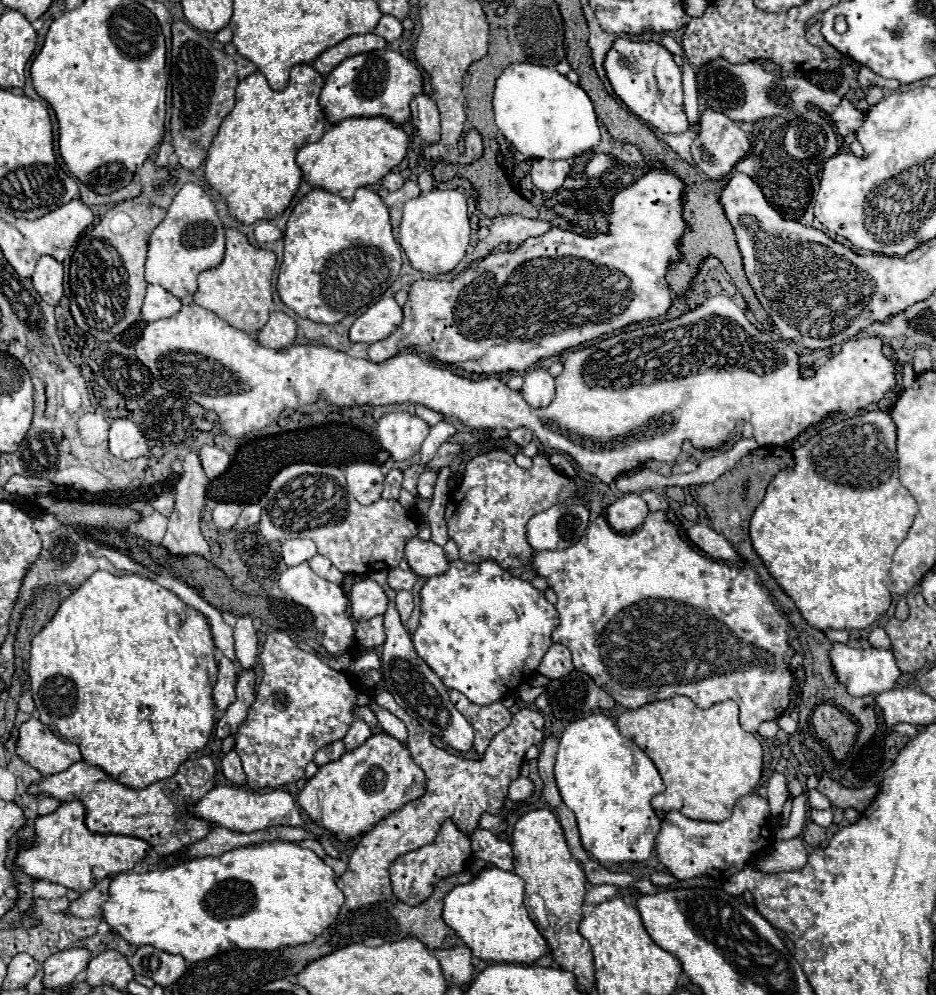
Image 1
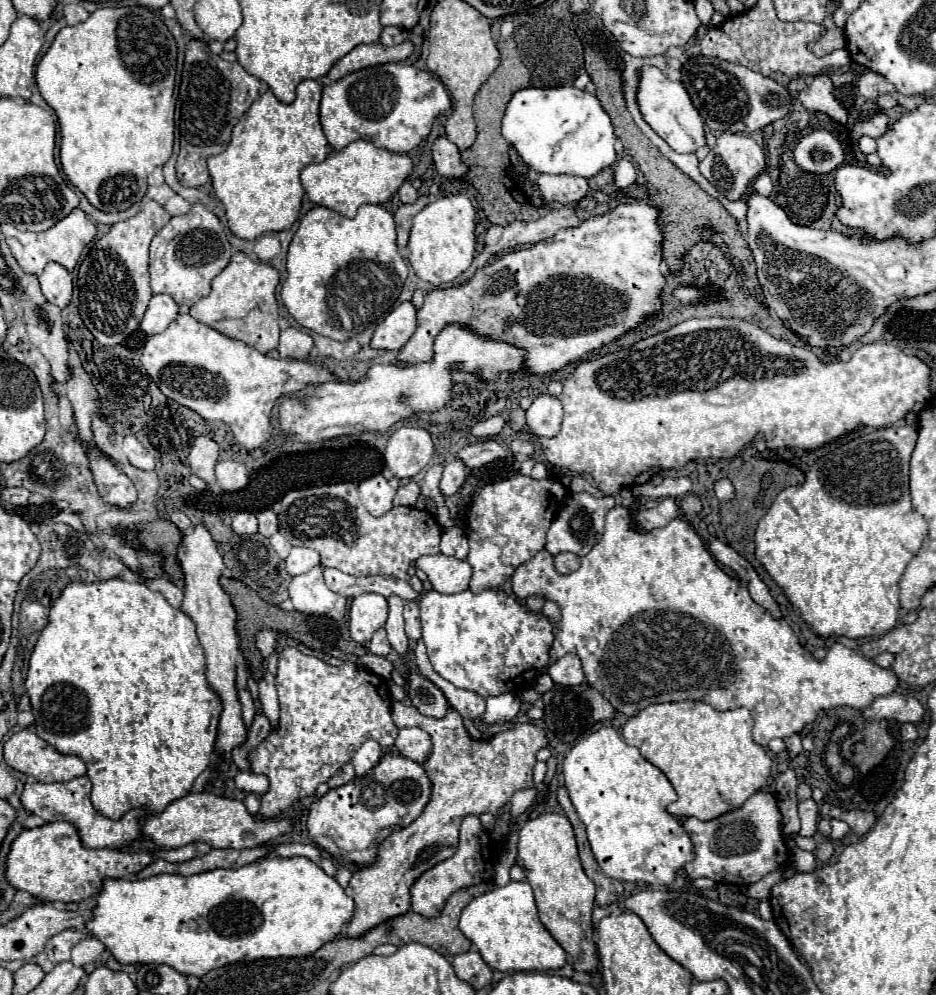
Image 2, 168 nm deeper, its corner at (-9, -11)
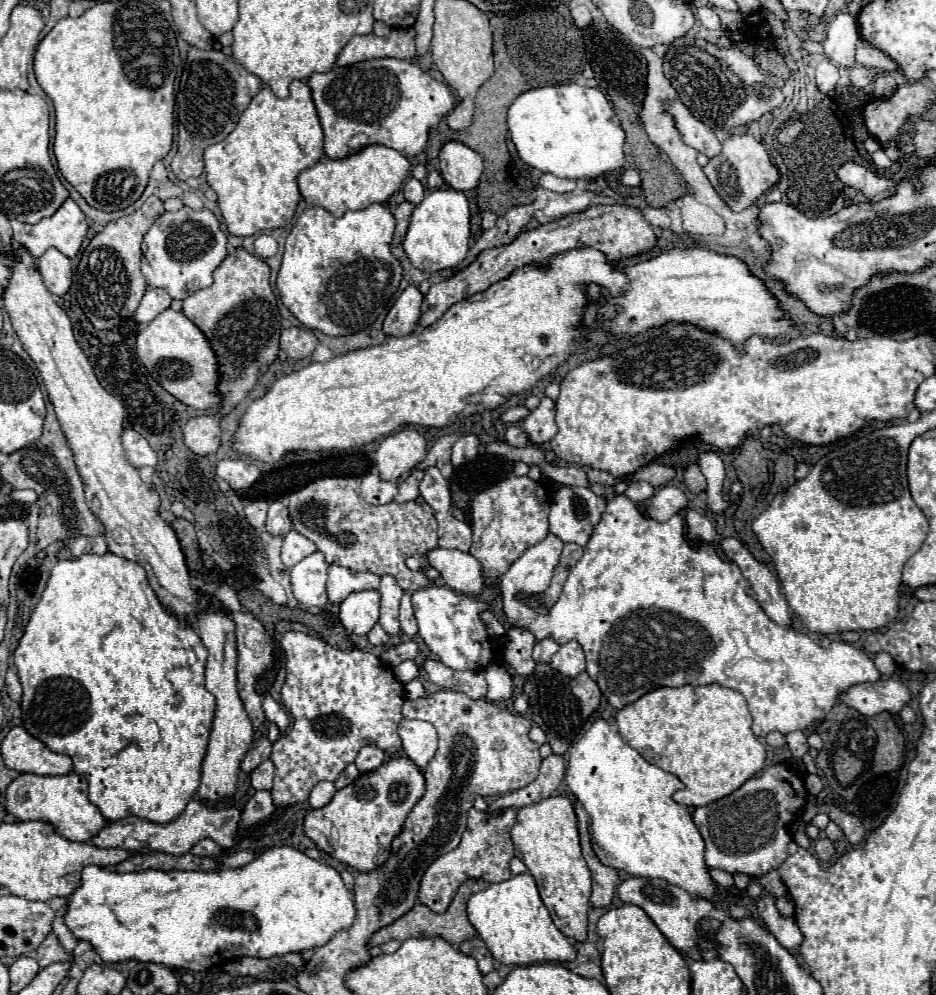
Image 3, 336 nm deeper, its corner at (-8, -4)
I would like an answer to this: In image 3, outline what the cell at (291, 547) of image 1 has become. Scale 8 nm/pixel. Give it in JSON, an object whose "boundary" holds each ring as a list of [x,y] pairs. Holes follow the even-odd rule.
{"boundary":[[[290,530],[284,538],[284,546],[282,546],[282,562],[292,568],[296,566],[300,560],[304,560],[306,556],[310,556],[312,552],[316,552],[314,542],[306,540],[302,534]]]}

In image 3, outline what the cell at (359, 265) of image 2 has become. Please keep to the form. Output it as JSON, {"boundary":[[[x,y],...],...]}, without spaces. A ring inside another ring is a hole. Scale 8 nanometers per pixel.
{"boundary":[[[384,204],[346,212],[336,218],[326,208],[310,206],[298,216],[286,238],[276,288],[284,306],[312,330],[328,336],[356,334],[376,322],[394,304],[402,266],[390,252],[394,216]]]}

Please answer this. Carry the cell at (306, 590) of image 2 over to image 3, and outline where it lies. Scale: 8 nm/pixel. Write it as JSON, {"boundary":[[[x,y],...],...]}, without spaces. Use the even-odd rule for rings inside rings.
{"boundary":[[[322,552],[310,554],[290,570],[292,594],[298,600],[298,604],[304,604],[308,608],[314,604],[328,604],[326,572],[328,564]]]}

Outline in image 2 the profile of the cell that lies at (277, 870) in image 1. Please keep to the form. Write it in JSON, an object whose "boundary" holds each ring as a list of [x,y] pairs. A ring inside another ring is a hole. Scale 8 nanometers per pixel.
{"boundary":[[[275,857],[275,859],[263,859],[263,861],[255,861],[249,863],[241,869],[215,869],[215,871],[205,871],[199,875],[155,875],[149,879],[105,879],[103,881],[103,891],[97,895],[97,903],[93,907],[93,919],[85,923],[85,927],[89,929],[89,933],[99,939],[107,951],[111,951],[111,955],[121,963],[121,965],[129,965],[129,963],[145,963],[145,965],[169,965],[173,969],[177,969],[183,975],[195,975],[195,977],[203,977],[207,971],[211,969],[219,969],[225,967],[229,963],[235,961],[255,961],[255,959],[275,959],[275,957],[305,957],[315,953],[319,947],[323,947],[323,943],[329,943],[331,939],[335,939],[343,925],[347,925],[351,921],[351,915],[355,911],[353,899],[345,895],[343,887],[329,877],[317,863],[313,863],[307,857]]]}

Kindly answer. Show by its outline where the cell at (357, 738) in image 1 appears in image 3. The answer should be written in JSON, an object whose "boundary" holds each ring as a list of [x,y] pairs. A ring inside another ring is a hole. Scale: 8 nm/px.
{"boundary":[[[364,746],[364,748],[360,748],[354,764],[364,774],[364,772],[372,772],[374,768],[378,768],[384,762],[384,758],[386,758],[386,754],[378,746]]]}

